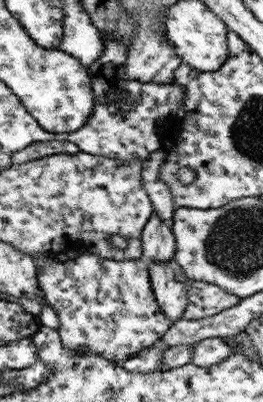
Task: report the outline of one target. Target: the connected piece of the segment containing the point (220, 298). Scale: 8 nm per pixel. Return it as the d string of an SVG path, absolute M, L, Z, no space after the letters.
M201 280L192 281L188 289L188 305L182 312L185 320L199 320L239 304L240 298L221 290L217 284Z

